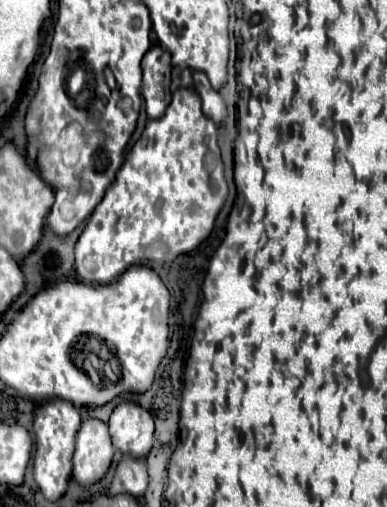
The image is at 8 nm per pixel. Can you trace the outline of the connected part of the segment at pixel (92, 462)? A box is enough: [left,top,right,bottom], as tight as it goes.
[72,419,114,487]

